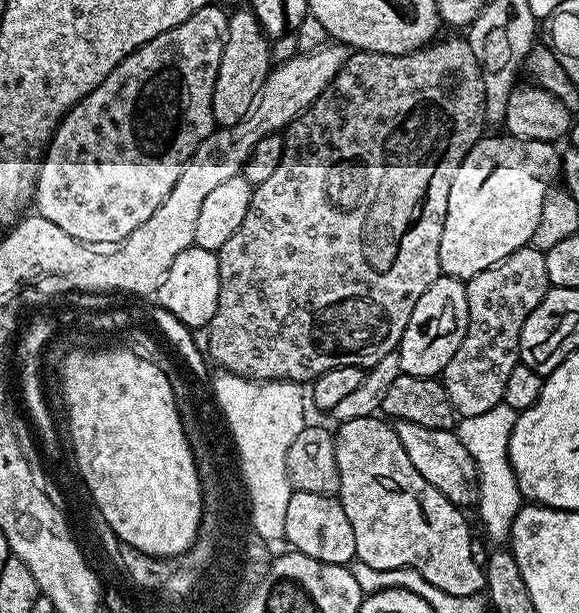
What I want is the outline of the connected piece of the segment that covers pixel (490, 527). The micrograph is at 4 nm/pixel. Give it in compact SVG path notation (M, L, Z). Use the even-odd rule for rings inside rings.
M502 402L494 405L494 409L486 409L486 413L478 413L478 417L461 418L455 428L462 445L466 445L470 457L474 457L479 478L478 512L480 511L480 523L484 526L483 534L493 544L496 542L496 545L503 544L500 542L503 539L505 542L511 536L514 517L518 515L522 506L518 481L508 456L510 433L516 424L517 414L514 409L510 409L510 405Z

